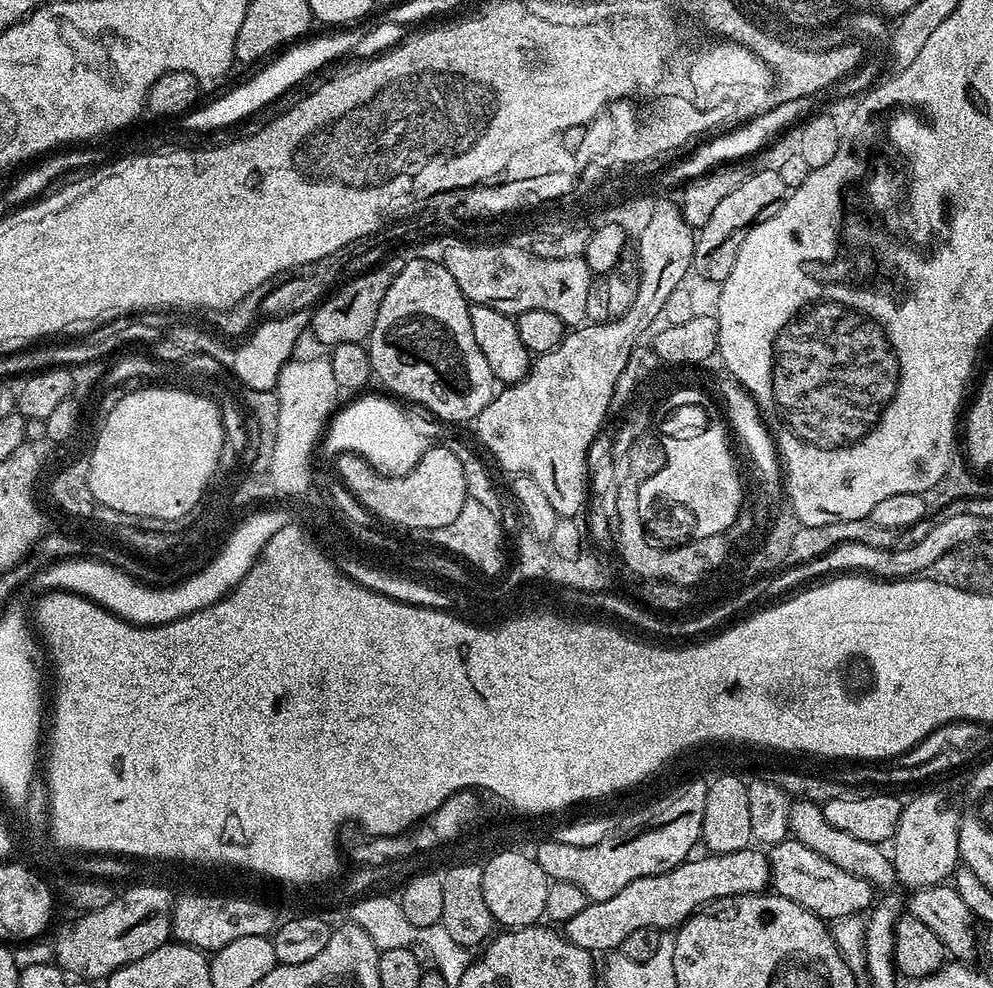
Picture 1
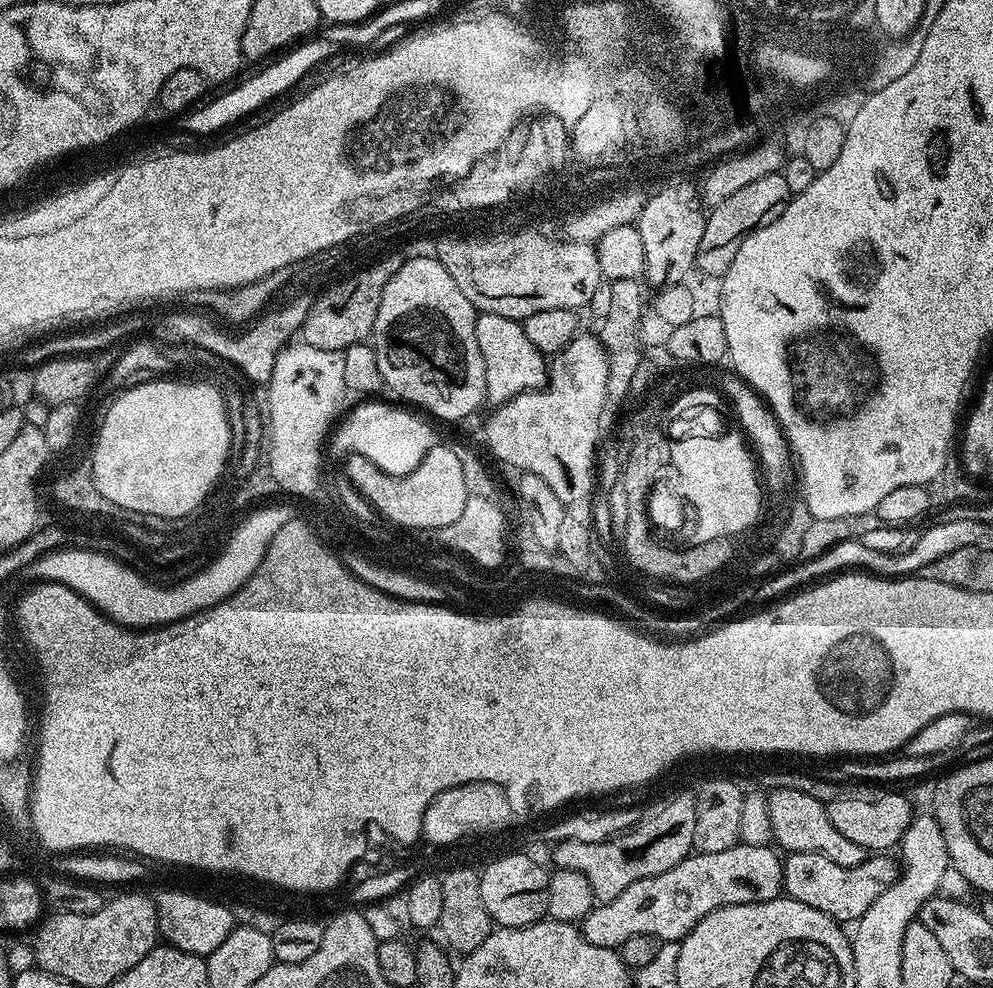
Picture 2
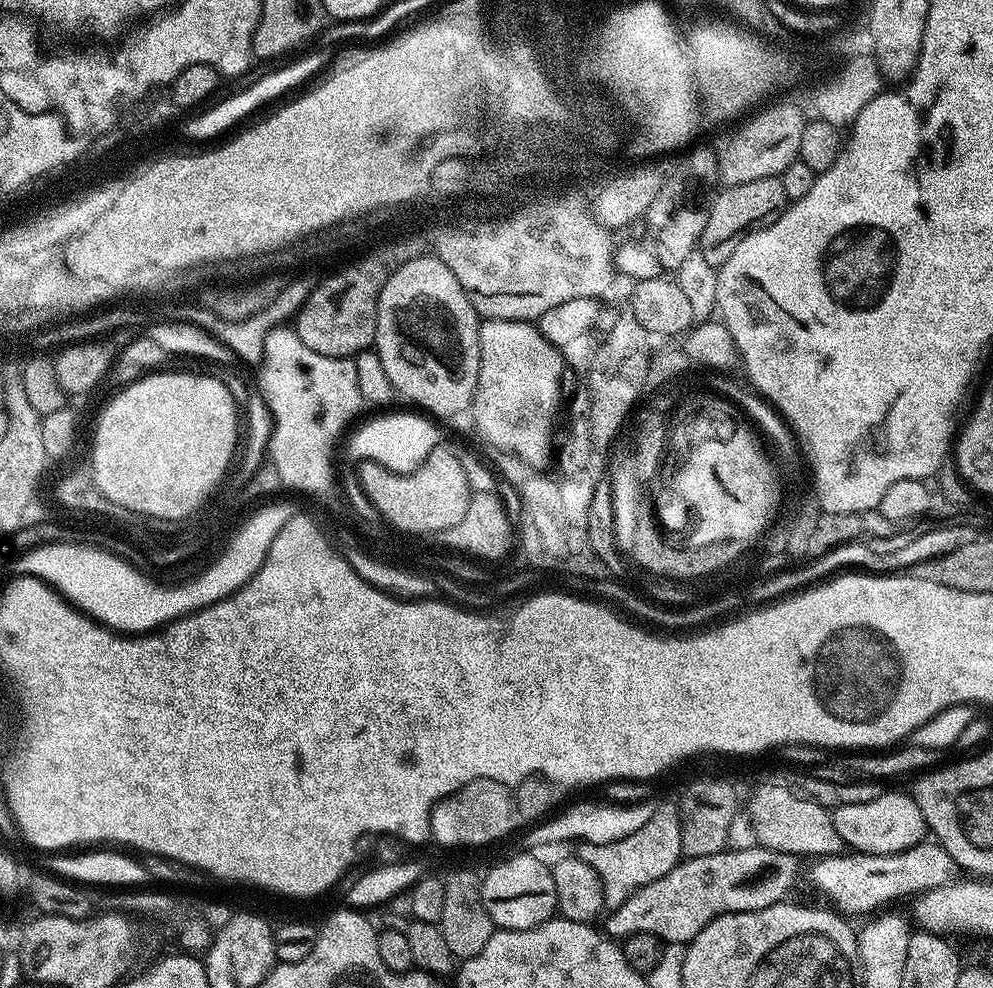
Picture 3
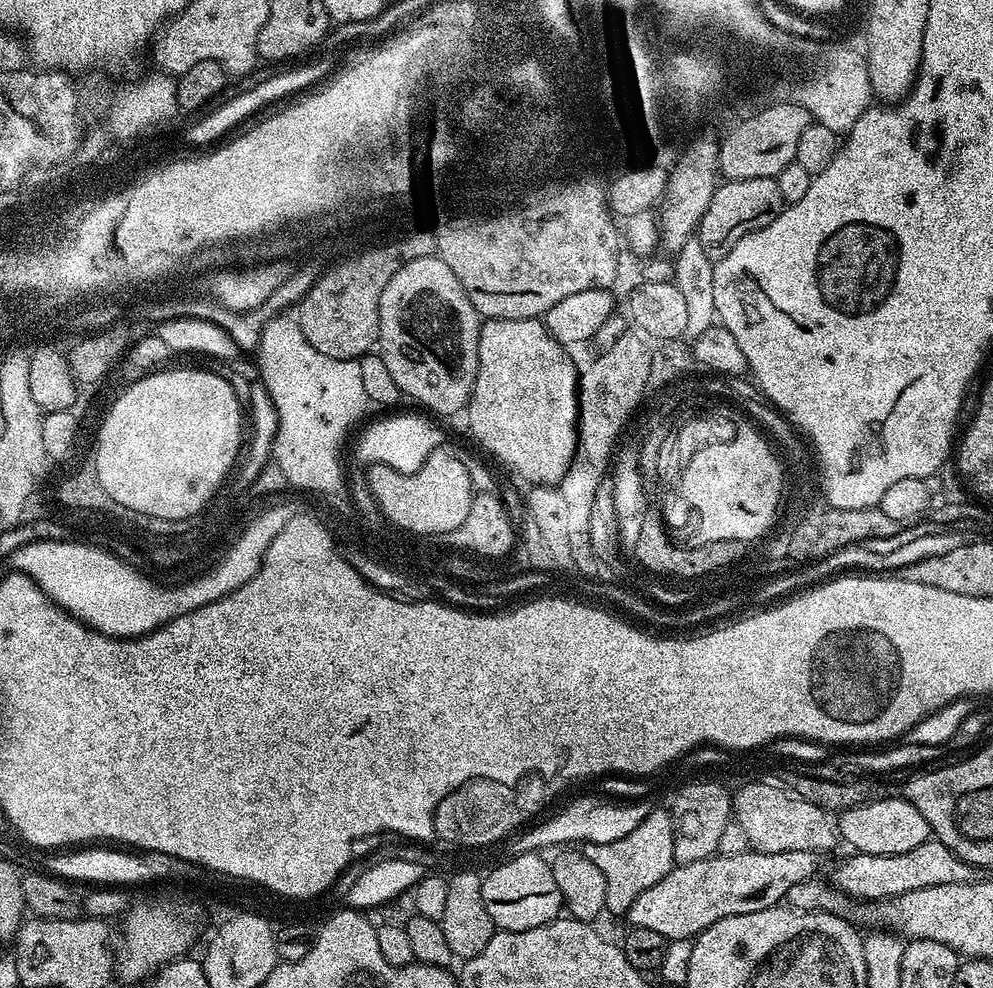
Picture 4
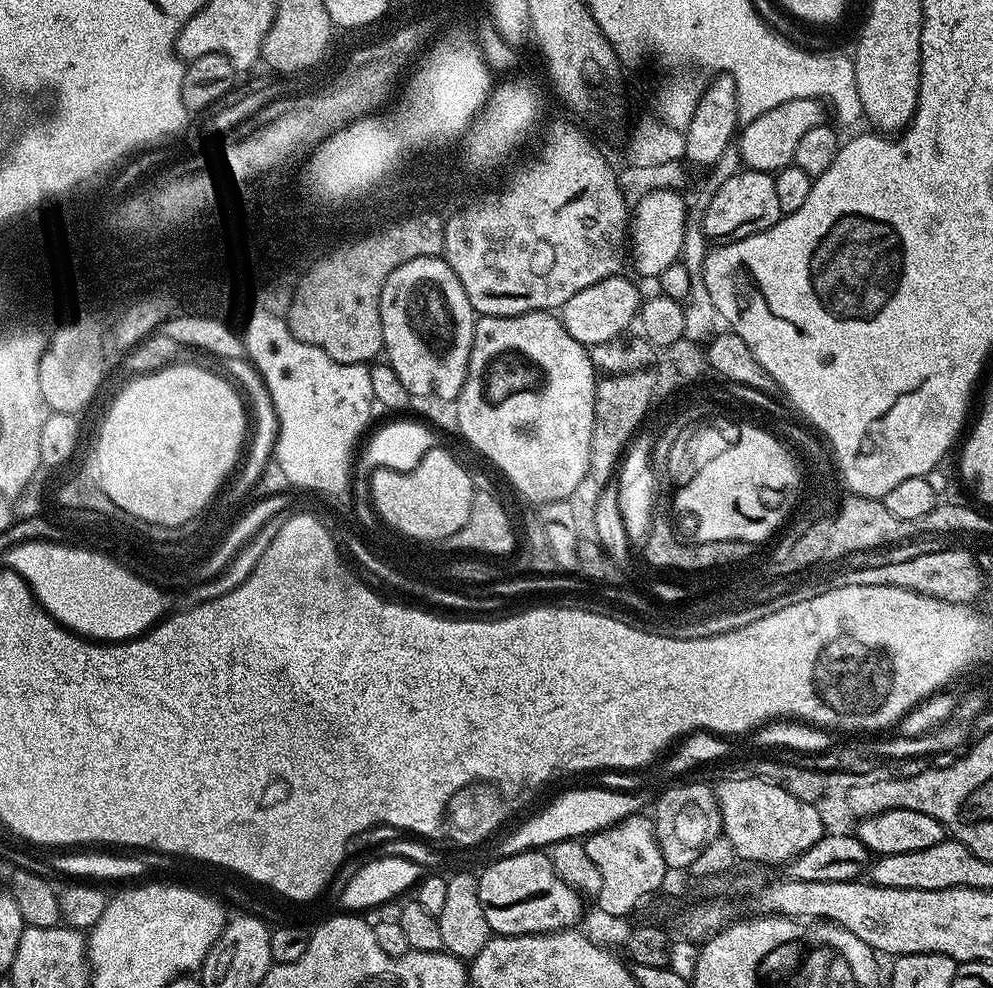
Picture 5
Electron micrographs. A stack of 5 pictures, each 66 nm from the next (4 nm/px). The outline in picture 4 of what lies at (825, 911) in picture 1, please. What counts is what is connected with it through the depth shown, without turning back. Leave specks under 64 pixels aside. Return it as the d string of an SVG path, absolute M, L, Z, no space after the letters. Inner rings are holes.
M930 838L922 846L914 846L914 850L906 850L906 854L852 854L849 860L844 860L832 872L830 883L833 888L844 893L856 902L869 900L889 900L891 896L906 894L910 890L918 890L926 886L942 886L943 884L966 884L973 879L974 869L960 856L956 856L950 849L935 838Z

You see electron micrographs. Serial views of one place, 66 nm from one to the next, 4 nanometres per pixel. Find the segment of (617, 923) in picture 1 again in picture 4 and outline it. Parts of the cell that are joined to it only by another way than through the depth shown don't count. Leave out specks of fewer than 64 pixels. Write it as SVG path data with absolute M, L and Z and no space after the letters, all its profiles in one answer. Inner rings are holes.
M747 850L733 856L713 854L689 864L677 863L662 882L642 890L626 914L627 923L642 930L658 930L668 941L692 940L714 922L738 914L777 907L798 882L811 880L820 868L821 853L786 850L778 854Z

